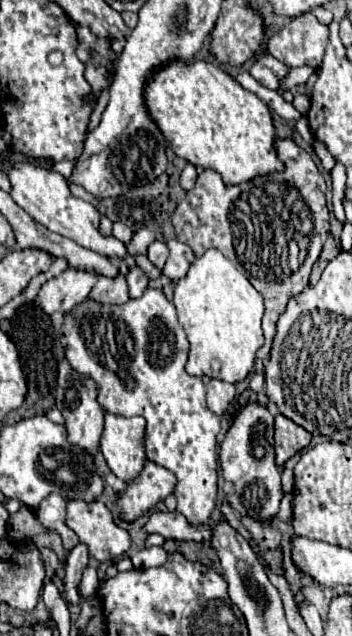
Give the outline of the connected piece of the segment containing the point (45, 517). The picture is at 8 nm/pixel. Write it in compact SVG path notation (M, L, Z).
M51 493L45 501L41 501L41 505L37 507L37 519L51 531L57 531L63 539L63 547L65 549L73 549L79 539L77 535L65 525L65 505L67 505L67 499L57 495L57 493Z

